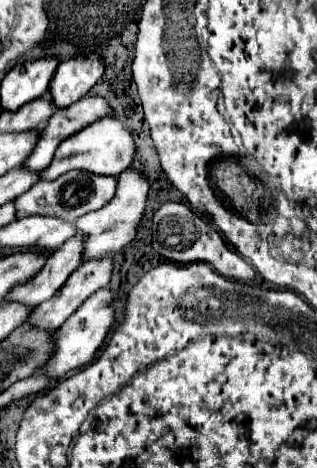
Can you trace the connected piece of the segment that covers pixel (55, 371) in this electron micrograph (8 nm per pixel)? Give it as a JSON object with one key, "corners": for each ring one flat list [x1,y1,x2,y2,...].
{"corners":[[109,287,99,289,97,293,93,293,93,297,89,297,89,301,85,301,85,305,81,305,81,309,77,309,77,313,73,313,73,317,69,317,69,321,65,321,65,325,61,325,61,329,55,335,57,351,53,353,51,361,43,367,45,373,49,373,51,377,63,377,65,373,69,373,73,369,81,369,93,361,95,353,103,345,105,337,109,335,109,331,115,323,113,301,115,299,113,299,113,293]]}

